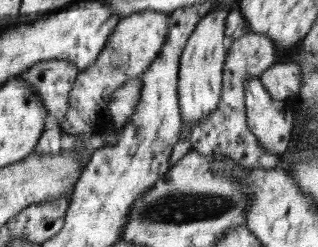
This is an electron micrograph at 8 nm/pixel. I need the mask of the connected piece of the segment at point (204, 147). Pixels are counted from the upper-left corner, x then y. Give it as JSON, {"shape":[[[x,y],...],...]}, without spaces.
{"shape":[[[249,31],[229,44],[223,71],[223,86],[216,111],[205,117],[196,127],[192,127],[191,149],[202,156],[224,155],[230,157],[237,165],[248,168],[274,168],[279,163],[279,156],[272,155],[272,152],[262,147],[257,137],[249,130],[244,82],[252,76],[260,78],[261,73],[275,63],[275,43],[264,34]]]}

